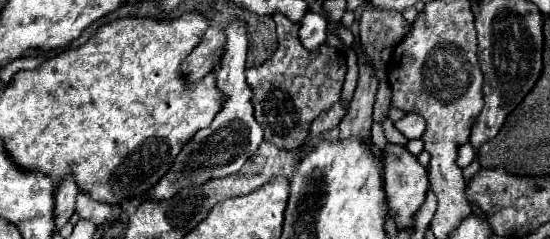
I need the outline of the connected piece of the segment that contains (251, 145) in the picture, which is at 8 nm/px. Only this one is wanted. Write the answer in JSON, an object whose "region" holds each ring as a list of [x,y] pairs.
{"region":[[[234,16],[230,24],[224,28],[226,32],[226,44],[220,58],[220,68],[216,72],[218,88],[228,96],[224,100],[222,110],[216,114],[212,124],[204,130],[198,130],[192,140],[182,148],[178,158],[174,160],[174,166],[162,176],[162,180],[146,194],[154,200],[166,200],[172,198],[182,186],[206,182],[210,178],[224,178],[228,174],[236,174],[244,162],[258,150],[262,144],[262,128],[252,116],[252,90],[250,84],[244,78],[246,70],[246,52],[248,52],[248,24]]]}

